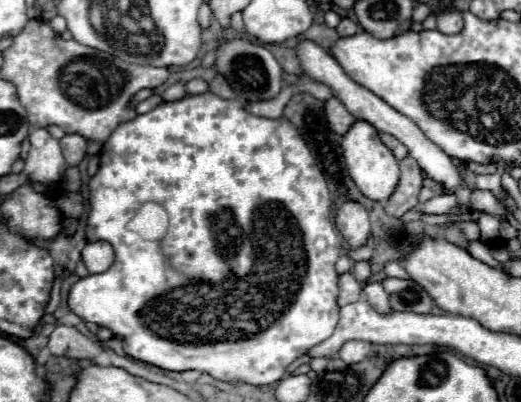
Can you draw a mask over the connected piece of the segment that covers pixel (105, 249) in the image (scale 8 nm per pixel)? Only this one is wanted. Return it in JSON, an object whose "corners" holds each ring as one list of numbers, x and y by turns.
{"corners":[[89,242,81,252,81,260,85,262,89,274,105,272,113,264,113,248,109,242]]}

